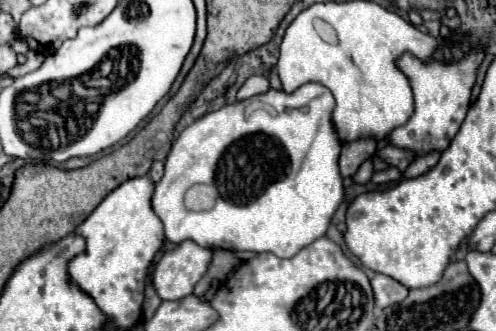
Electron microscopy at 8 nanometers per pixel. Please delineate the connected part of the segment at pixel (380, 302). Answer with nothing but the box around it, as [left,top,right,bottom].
[370,273,408,309]

